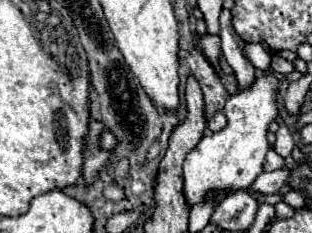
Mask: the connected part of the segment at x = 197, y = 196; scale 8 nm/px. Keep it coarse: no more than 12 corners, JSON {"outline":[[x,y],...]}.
{"outline":[[258,75],[224,107],[228,125],[184,161],[192,207],[262,173],[278,79]]}

